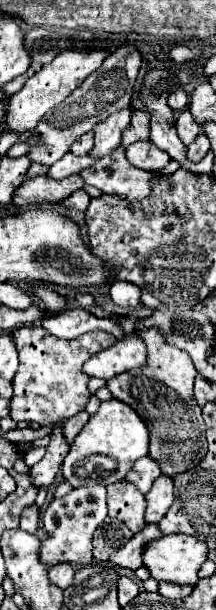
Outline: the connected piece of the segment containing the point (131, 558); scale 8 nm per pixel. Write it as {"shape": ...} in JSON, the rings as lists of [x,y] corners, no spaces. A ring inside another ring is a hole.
{"shape":[[[146,524],[146,528],[138,534],[134,534],[120,550],[116,550],[112,556],[110,556],[110,562],[112,564],[118,564],[118,566],[124,566],[124,568],[130,568],[130,570],[136,570],[142,566],[142,556],[144,556],[144,548],[152,542],[152,540],[158,540],[162,536],[158,524]]]}

